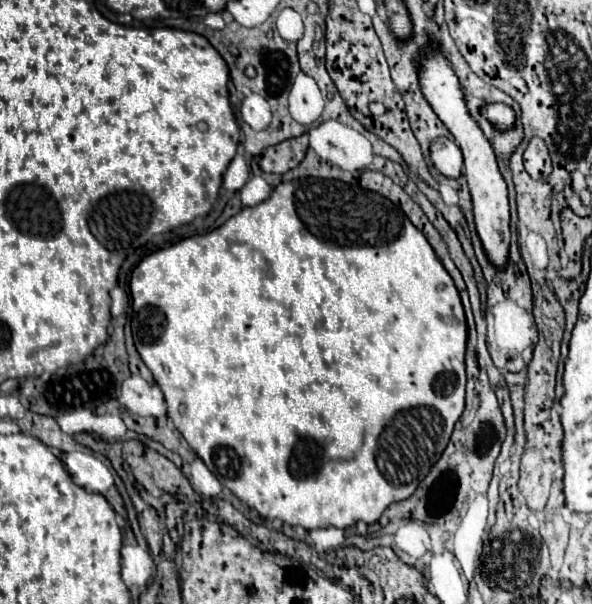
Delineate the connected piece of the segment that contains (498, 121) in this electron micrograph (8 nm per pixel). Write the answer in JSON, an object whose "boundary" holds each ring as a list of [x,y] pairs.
{"boundary":[[[484,103],[480,107],[480,113],[498,131],[508,131],[508,129],[514,129],[516,125],[516,113],[506,103]]]}

